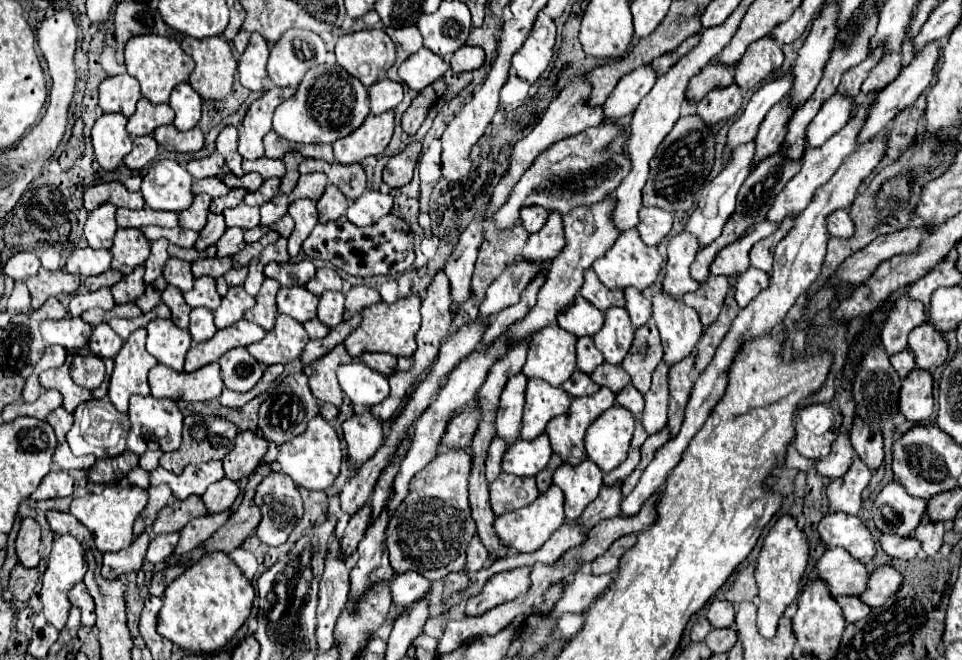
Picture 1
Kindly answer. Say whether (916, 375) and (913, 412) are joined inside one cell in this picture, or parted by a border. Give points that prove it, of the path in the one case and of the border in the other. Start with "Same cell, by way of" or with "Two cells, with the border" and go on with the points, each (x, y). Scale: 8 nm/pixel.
Same cell, by way of (915, 396)

